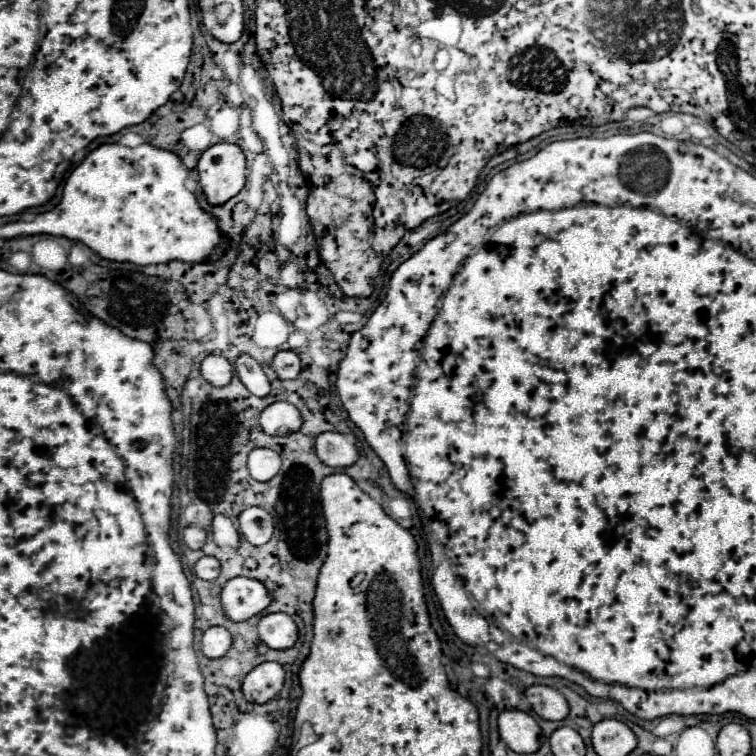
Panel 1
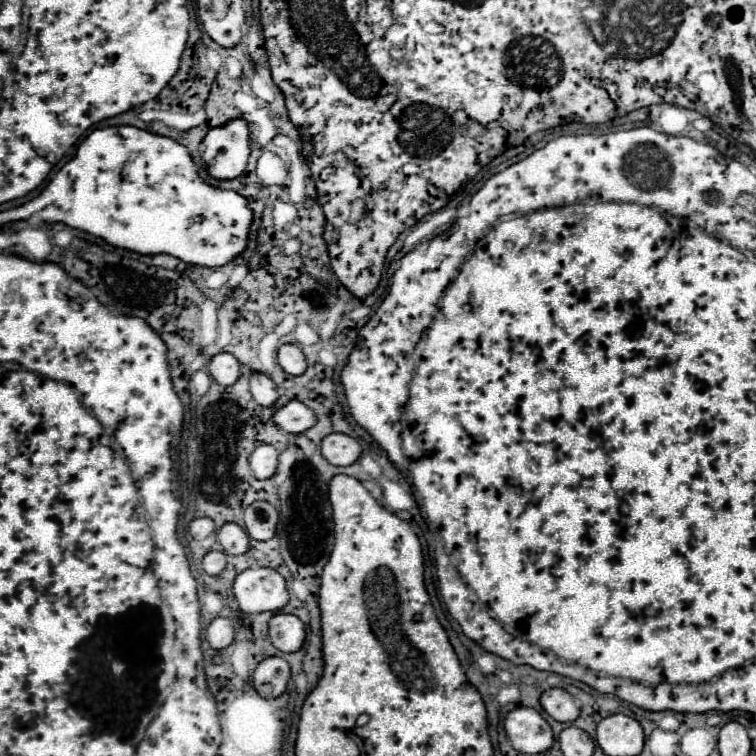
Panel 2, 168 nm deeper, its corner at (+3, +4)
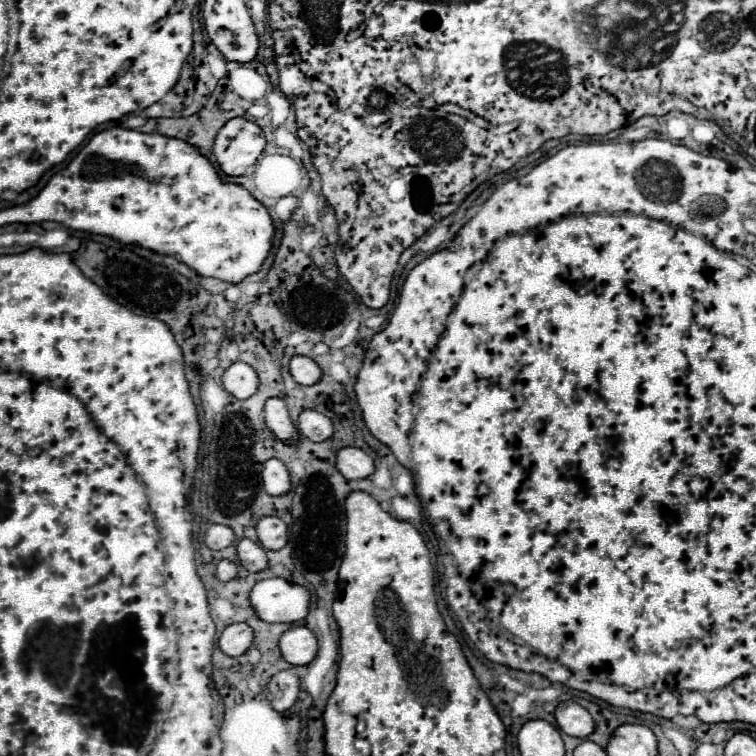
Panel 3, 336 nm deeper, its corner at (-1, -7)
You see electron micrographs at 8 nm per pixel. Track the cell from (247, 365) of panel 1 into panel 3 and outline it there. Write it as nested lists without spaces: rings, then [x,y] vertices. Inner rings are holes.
[[[269,398],[265,402],[265,424],[275,436],[283,436],[283,440],[297,440],[299,436],[283,398]]]

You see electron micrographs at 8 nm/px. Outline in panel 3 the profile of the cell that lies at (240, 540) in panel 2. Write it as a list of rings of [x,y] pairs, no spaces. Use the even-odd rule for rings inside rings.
[[[247,538],[239,540],[237,542],[237,556],[239,556],[241,566],[249,572],[259,572],[259,570],[267,568],[265,550],[253,540],[247,540]]]

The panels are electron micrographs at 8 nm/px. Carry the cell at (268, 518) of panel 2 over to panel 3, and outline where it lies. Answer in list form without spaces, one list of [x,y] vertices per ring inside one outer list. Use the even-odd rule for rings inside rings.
[[[265,516],[257,522],[257,538],[265,550],[281,550],[287,544],[287,526],[277,516]]]

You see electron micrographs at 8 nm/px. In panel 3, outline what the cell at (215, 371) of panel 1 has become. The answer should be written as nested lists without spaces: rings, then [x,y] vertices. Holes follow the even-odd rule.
[[[235,362],[223,372],[223,388],[233,394],[235,398],[249,398],[257,392],[259,378],[255,370],[245,362]]]

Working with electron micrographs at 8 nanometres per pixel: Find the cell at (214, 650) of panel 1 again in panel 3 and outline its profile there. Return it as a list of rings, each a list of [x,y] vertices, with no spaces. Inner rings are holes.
[[[229,624],[219,636],[219,650],[227,656],[241,656],[253,642],[253,630],[247,624]]]

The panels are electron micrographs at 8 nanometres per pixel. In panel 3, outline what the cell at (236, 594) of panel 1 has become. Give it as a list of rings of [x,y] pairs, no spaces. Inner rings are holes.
[[[267,578],[253,586],[251,608],[265,622],[299,622],[309,610],[309,592],[283,578]]]

